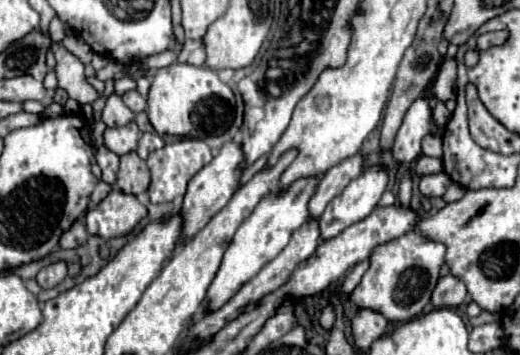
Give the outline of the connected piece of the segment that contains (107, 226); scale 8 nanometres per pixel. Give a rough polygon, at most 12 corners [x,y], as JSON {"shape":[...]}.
{"shape":[[113,185],[87,211],[89,235],[113,239],[133,231],[147,207]]}

